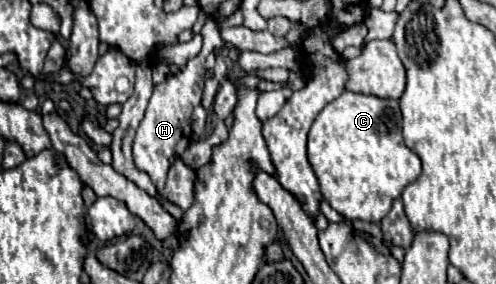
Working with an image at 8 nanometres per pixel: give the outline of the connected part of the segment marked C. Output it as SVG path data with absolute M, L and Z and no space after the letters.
M350 90L328 102L316 116L308 132L308 162L328 204L346 220L366 222L380 222L392 200L422 172L418 154L404 144L398 100L382 100Z

